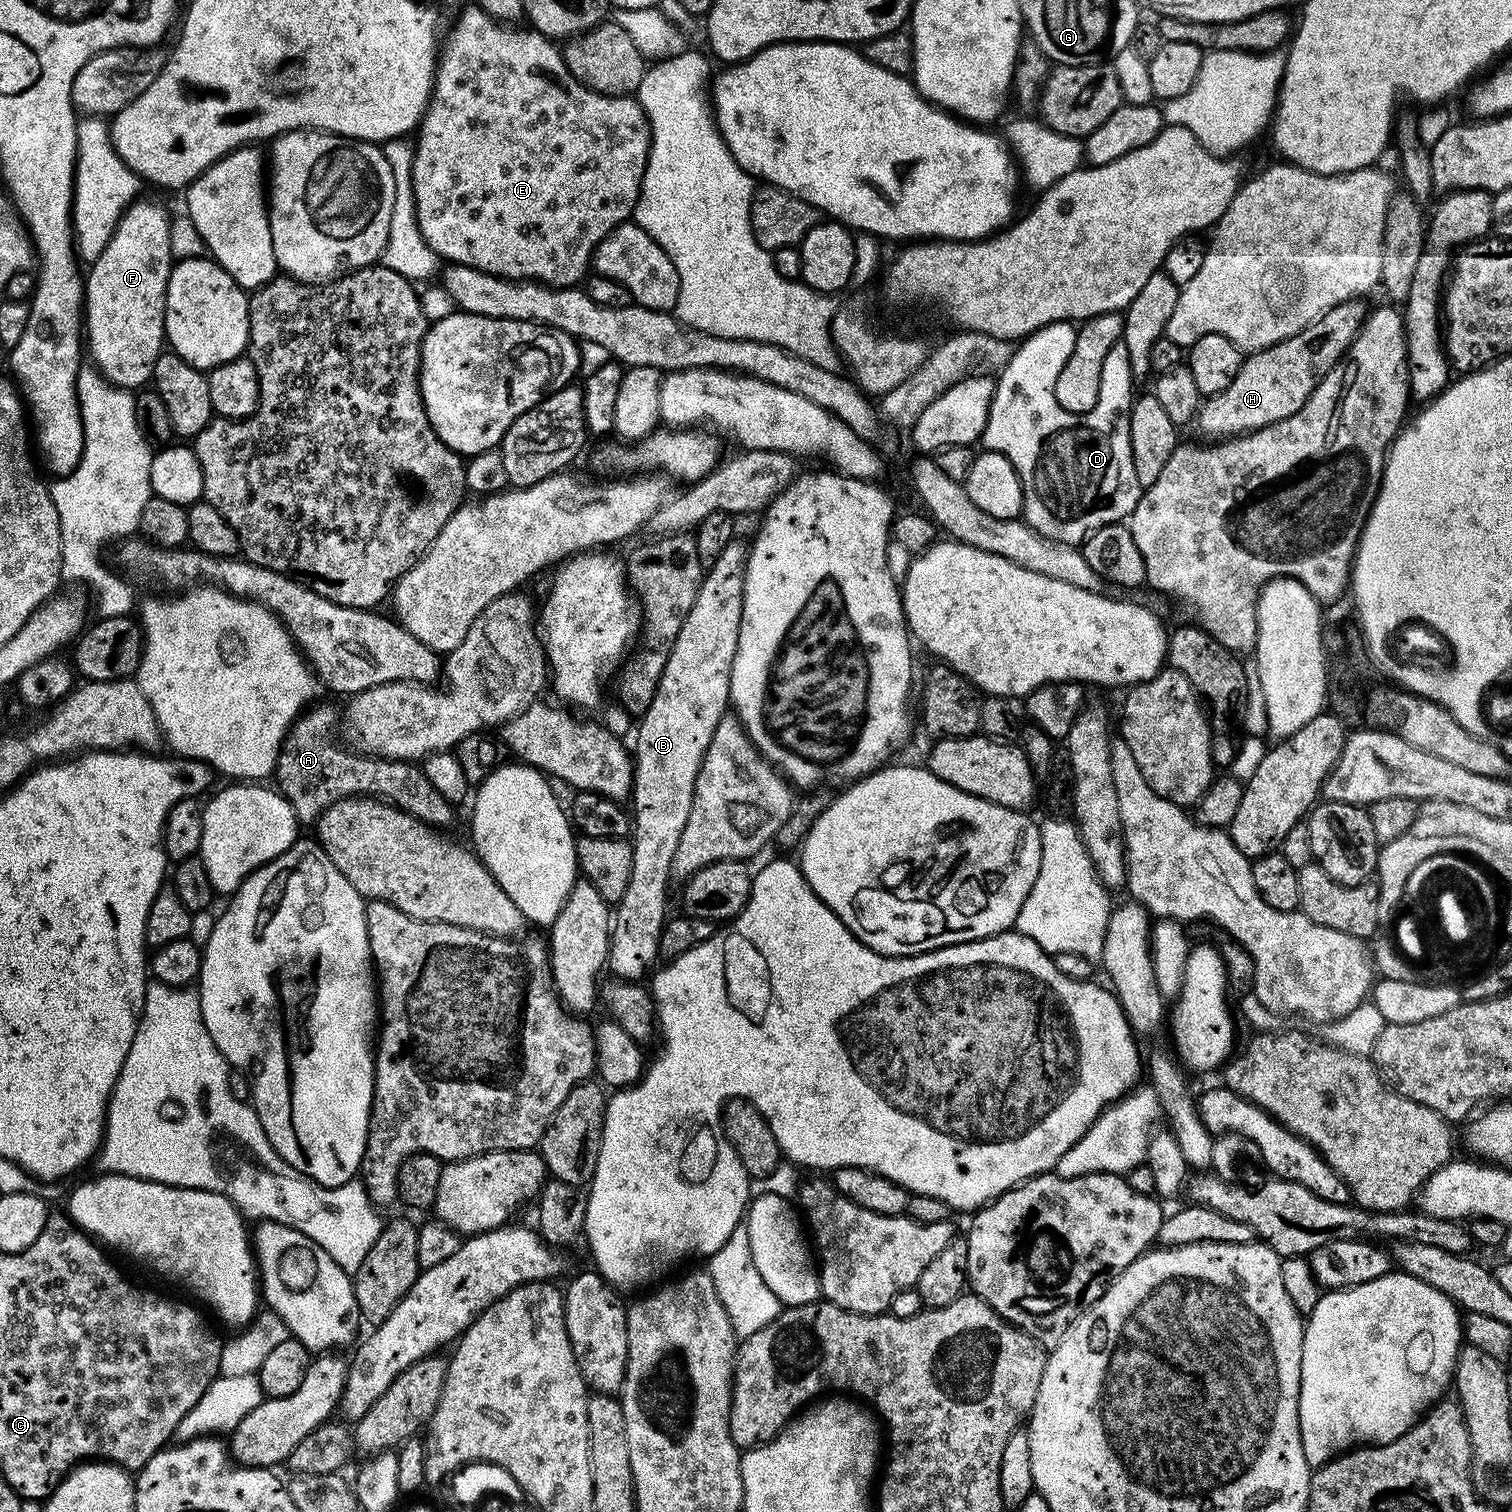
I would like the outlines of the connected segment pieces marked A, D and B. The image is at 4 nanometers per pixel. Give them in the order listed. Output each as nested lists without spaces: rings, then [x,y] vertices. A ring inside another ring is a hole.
[[[316,702],[307,710],[300,713],[288,735],[284,737],[284,744],[276,759],[274,784],[280,795],[285,796],[294,810],[297,821],[301,825],[315,825],[320,816],[335,802],[345,796],[374,796],[388,803],[396,805],[404,812],[409,812],[414,818],[418,818],[423,824],[430,824],[437,829],[447,829],[447,824],[452,820],[453,805],[448,803],[434,786],[426,778],[423,767],[419,763],[406,760],[382,760],[378,756],[363,755],[343,743],[336,744],[332,735],[338,732],[338,708],[332,704],[320,704]]]
[[[1059,320],[1053,324],[1042,326],[1036,332],[1023,337],[1015,345],[1012,357],[1008,360],[1008,365],[1000,369],[998,379],[995,381],[992,390],[992,405],[988,411],[988,421],[984,427],[982,437],[982,444],[984,444],[985,449],[1002,453],[1016,468],[1016,473],[1022,482],[1022,490],[1024,491],[1024,511],[1022,513],[1024,523],[1029,524],[1035,532],[1042,534],[1046,538],[1057,540],[1063,544],[1074,545],[1079,545],[1095,528],[1127,521],[1131,517],[1132,511],[1136,509],[1142,491],[1138,478],[1134,478],[1134,458],[1130,454],[1130,410],[1134,399],[1134,391],[1132,392],[1134,377],[1130,370],[1130,354],[1126,350],[1124,343],[1116,344],[1114,350],[1110,350],[1110,354],[1106,354],[1106,362],[1102,366],[1100,397],[1094,406],[1094,410],[1084,412],[1079,416],[1073,412],[1062,410],[1062,406],[1058,406],[1058,398],[1054,398],[1054,386],[1058,382],[1058,374],[1062,374],[1062,366],[1066,366],[1066,358],[1070,358],[1070,350],[1074,350],[1077,331],[1078,328],[1075,323]]]
[[[733,538],[730,546],[722,550],[718,562],[710,566],[704,573],[704,580],[698,590],[698,598],[694,598],[694,606],[690,606],[690,614],[686,614],[686,622],[682,622],[682,630],[678,630],[678,638],[674,638],[674,646],[666,658],[666,666],[660,675],[660,681],[654,694],[654,702],[644,712],[639,721],[640,729],[636,732],[636,752],[634,748],[634,777],[632,779],[632,791],[630,793],[630,808],[634,813],[634,823],[630,833],[630,843],[634,854],[634,866],[630,870],[630,882],[626,882],[626,894],[614,906],[612,918],[612,939],[608,941],[608,962],[607,971],[615,979],[625,982],[640,982],[653,971],[652,963],[661,959],[660,935],[664,929],[664,922],[669,915],[668,909],[668,880],[673,879],[672,867],[674,866],[674,854],[678,850],[678,841],[682,839],[682,829],[686,827],[686,818],[690,818],[690,806],[694,802],[696,793],[696,783],[698,782],[698,770],[702,766],[702,758],[706,754],[706,746],[710,746],[710,738],[714,738],[714,730],[718,730],[718,722],[725,716],[730,708],[730,670],[734,662],[734,654],[738,650],[738,630],[742,622],[742,606],[744,605],[744,571],[748,561],[749,545],[740,541],[740,538]]]

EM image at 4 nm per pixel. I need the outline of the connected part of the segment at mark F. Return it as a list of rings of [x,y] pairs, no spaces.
[[[137,199],[128,205],[123,218],[116,224],[106,250],[102,250],[102,254],[91,261],[89,268],[92,269],[86,272],[82,305],[86,313],[86,348],[92,351],[91,363],[109,383],[129,390],[143,389],[151,381],[154,362],[158,362],[161,352],[165,351],[166,286],[174,263],[170,250],[170,215],[162,205],[144,199]]]

